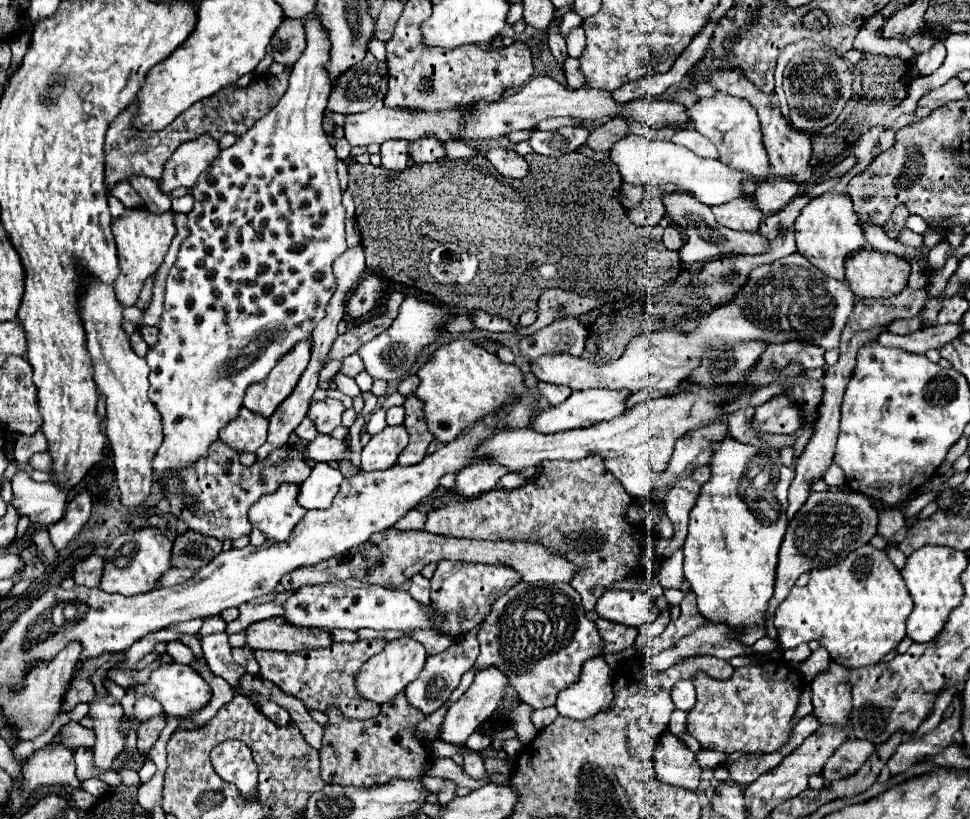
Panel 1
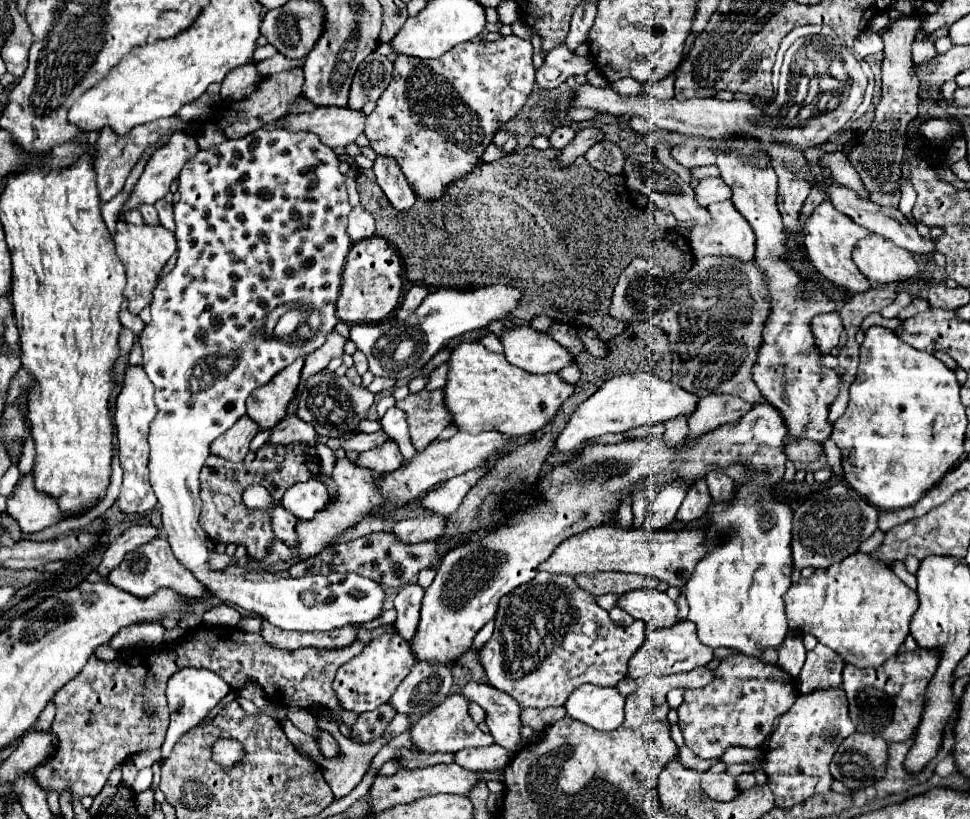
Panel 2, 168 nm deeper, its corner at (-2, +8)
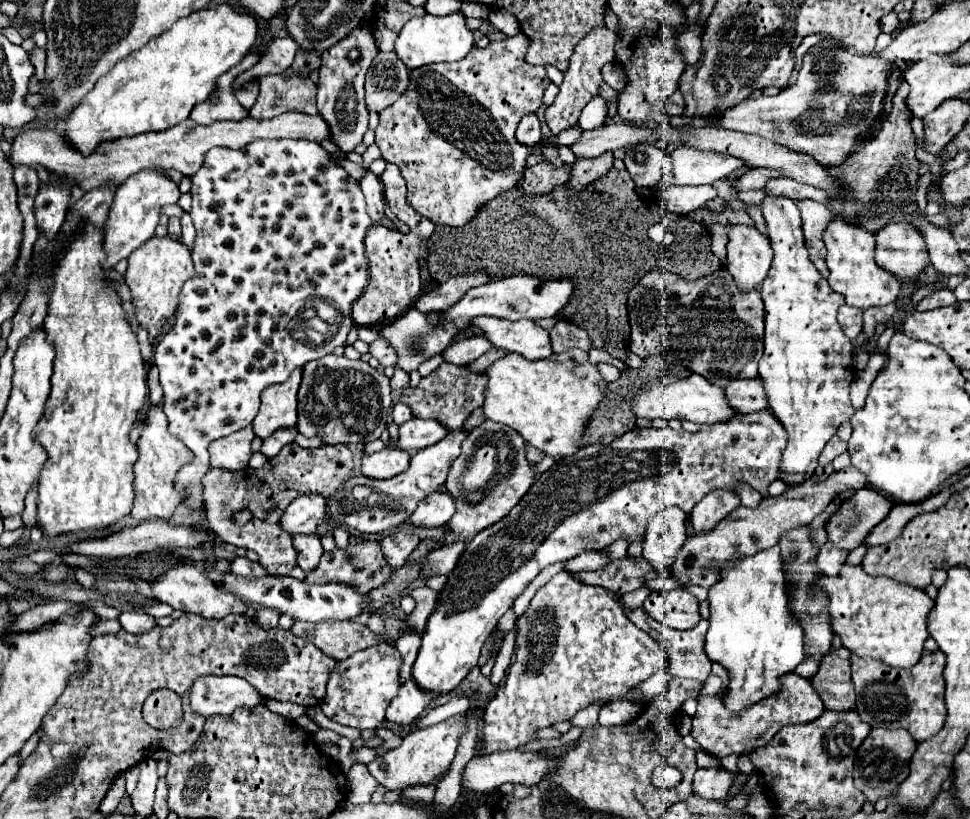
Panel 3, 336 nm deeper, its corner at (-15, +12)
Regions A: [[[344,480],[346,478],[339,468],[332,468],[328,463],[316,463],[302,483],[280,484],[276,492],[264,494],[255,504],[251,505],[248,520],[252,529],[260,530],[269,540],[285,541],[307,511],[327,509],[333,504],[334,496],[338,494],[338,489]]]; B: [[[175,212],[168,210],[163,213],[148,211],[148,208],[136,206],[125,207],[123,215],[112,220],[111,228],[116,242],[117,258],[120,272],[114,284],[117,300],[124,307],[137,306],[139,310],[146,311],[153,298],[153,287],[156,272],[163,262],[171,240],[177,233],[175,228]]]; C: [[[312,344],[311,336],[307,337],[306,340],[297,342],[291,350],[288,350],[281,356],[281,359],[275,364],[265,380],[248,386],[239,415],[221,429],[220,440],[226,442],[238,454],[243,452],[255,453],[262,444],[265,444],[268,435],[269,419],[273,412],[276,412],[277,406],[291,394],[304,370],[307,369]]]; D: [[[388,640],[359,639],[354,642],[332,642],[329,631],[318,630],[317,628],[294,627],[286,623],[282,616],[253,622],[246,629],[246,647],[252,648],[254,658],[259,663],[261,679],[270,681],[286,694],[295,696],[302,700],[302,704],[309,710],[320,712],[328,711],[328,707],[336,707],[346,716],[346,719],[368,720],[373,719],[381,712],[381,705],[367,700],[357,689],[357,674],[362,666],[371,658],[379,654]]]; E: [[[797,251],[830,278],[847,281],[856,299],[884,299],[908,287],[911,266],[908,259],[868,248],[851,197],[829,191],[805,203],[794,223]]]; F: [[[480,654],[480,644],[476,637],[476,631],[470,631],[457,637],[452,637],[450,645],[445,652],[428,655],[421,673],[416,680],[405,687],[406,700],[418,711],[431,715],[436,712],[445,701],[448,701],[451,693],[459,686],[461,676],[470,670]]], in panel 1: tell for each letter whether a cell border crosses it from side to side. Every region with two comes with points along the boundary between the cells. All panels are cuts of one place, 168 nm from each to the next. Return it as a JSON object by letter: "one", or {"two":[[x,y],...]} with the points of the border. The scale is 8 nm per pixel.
{"A":{"two":[[300,484],[296,499],[302,507],[308,510]]},"B":{"two":[[155,273],[142,284],[134,304]]},"C":{"two":[[242,407],[256,412],[269,418]]},"D":{"two":[[332,642],[325,647],[314,647],[298,651],[254,650]]},"E":{"two":[[867,248],[854,250],[843,261],[843,277],[845,280]]},"F":"one"}

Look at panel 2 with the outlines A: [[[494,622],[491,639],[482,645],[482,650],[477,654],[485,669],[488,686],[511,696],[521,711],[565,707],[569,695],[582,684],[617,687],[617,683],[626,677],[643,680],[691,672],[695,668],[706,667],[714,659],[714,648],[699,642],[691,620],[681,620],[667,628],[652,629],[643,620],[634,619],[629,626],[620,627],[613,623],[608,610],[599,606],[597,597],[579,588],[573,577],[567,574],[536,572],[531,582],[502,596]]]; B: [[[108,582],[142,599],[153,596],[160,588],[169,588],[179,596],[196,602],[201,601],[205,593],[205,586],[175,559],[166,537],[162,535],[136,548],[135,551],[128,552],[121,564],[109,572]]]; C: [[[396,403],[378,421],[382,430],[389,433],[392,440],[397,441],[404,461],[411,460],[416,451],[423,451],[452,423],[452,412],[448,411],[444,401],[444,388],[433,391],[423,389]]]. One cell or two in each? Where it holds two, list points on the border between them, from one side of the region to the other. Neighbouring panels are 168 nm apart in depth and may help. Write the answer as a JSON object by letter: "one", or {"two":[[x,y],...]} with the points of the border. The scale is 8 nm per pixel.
{"A":{"two":[[647,627],[644,640],[629,659],[627,665],[628,676]]},"B":"one","C":{"two":[[395,405],[405,414],[410,442],[416,450]]}}

